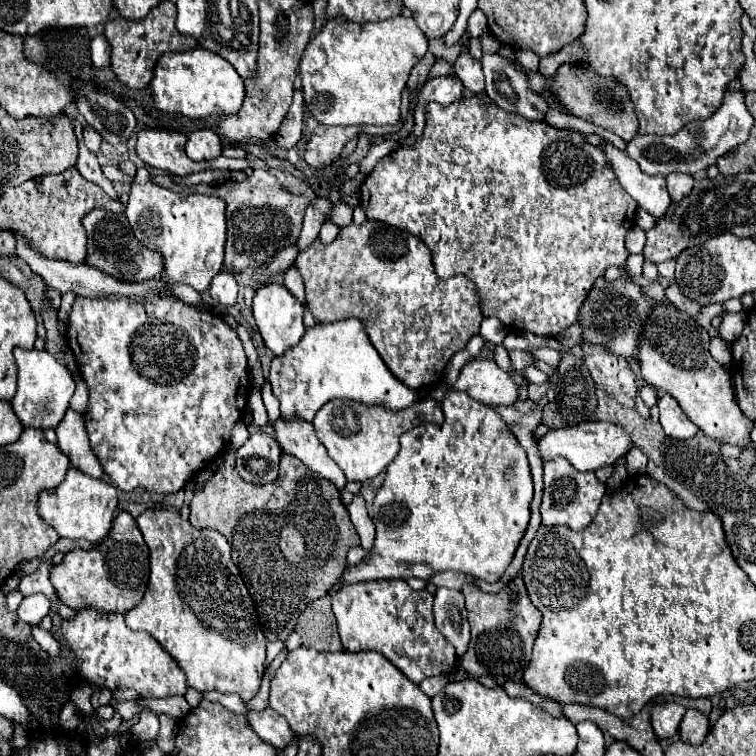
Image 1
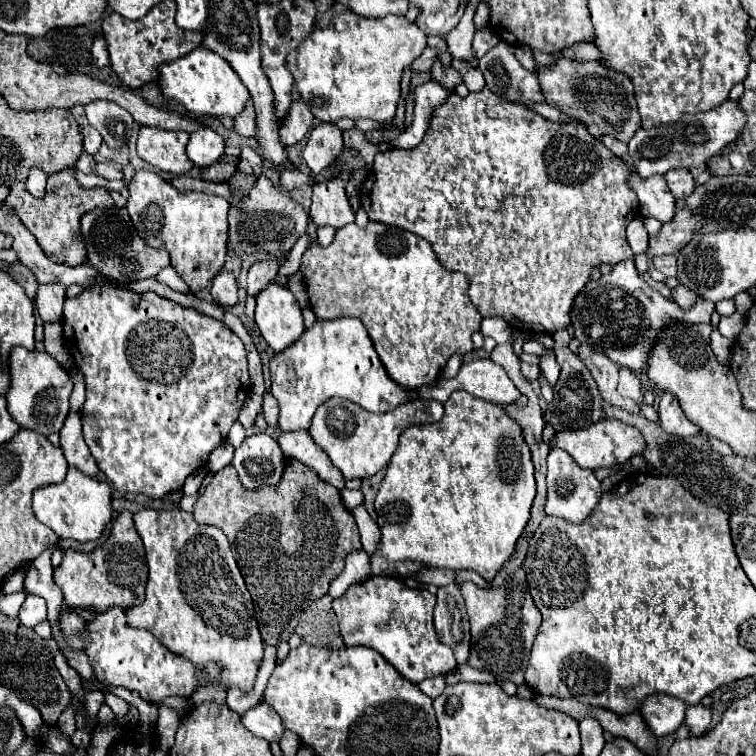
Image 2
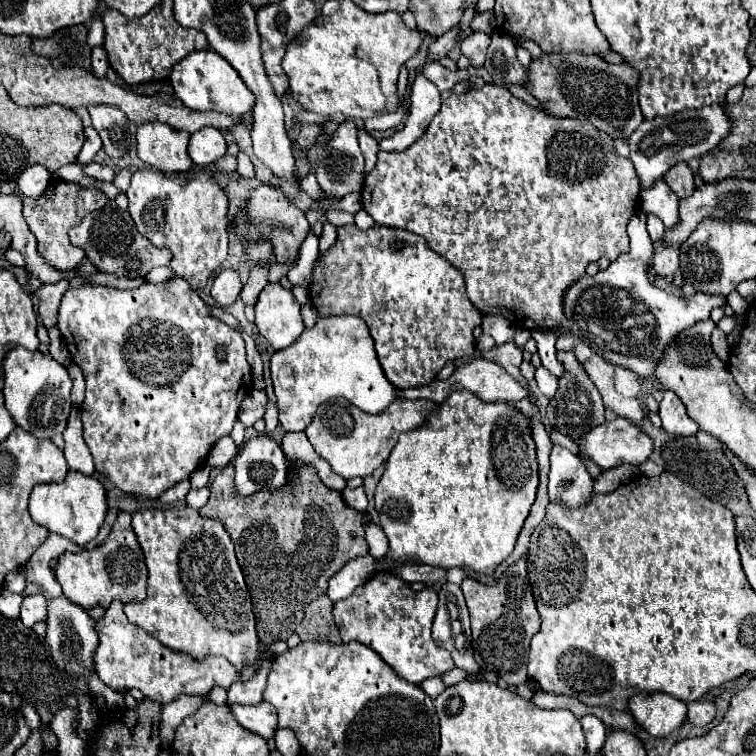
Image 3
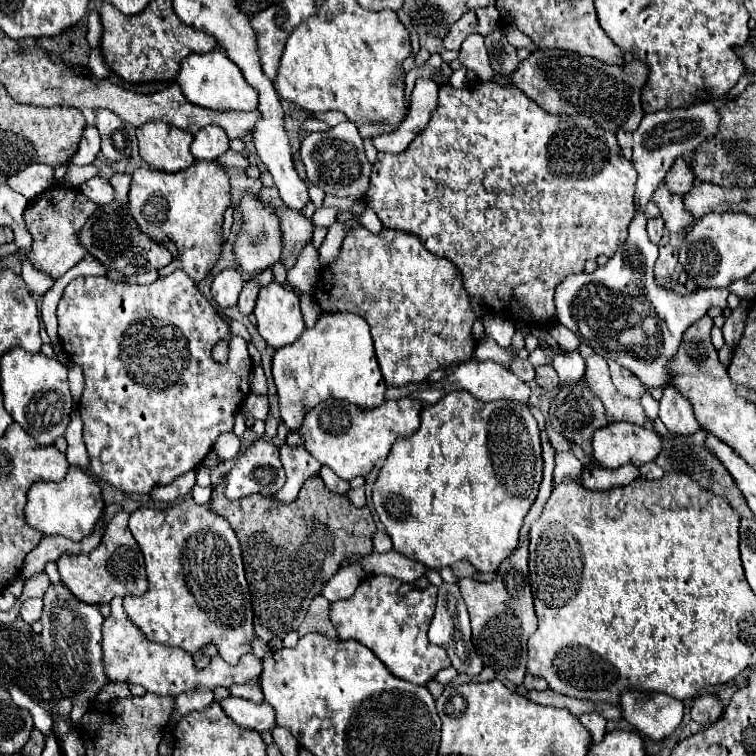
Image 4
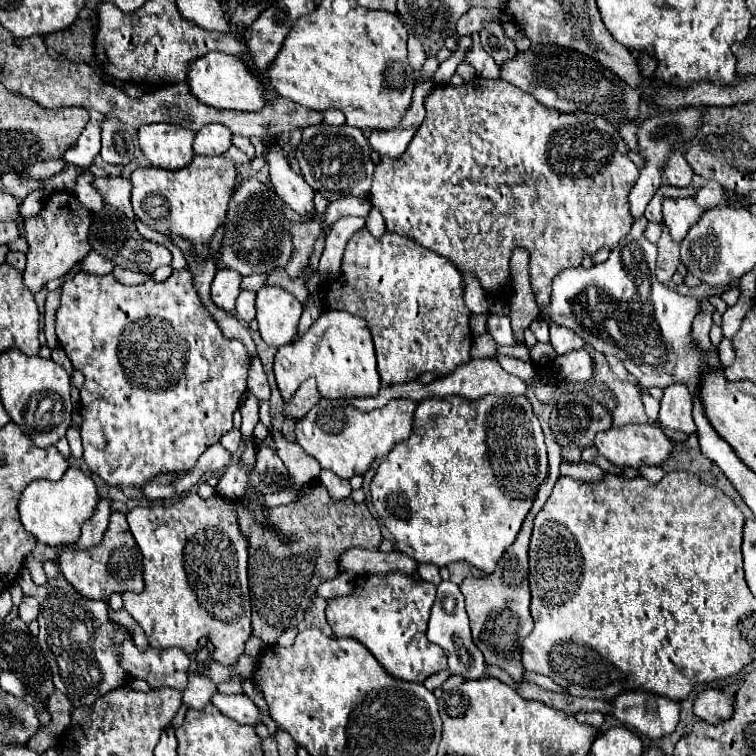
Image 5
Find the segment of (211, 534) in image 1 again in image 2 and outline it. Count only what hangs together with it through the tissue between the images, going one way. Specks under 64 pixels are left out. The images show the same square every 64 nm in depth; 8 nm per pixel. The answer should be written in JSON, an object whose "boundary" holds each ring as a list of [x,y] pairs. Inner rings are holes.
{"boundary":[[[140,510],[134,524],[144,542],[150,576],[146,600],[126,610],[128,624],[152,632],[168,650],[186,656],[200,668],[200,678],[204,662],[220,662],[222,686],[252,690],[264,642],[226,534],[218,526],[198,524],[194,514],[184,510]]]}

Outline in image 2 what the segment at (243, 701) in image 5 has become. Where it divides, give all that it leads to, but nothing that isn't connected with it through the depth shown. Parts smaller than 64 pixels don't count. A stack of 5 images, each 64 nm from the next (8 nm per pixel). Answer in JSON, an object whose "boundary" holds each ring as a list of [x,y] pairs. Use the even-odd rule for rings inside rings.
{"boundary":[[[260,702],[258,706],[246,710],[242,716],[240,716],[242,724],[254,734],[254,736],[260,736],[268,742],[272,740],[280,740],[282,732],[284,732],[284,726],[282,726],[282,720],[280,716],[274,712],[274,708],[270,708],[270,704],[266,702]]]}

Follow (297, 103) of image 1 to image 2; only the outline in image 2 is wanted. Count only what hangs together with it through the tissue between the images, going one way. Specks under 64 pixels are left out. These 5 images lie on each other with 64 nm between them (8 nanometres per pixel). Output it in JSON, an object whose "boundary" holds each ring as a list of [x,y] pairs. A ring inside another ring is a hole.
{"boundary":[[[302,100],[294,102],[290,106],[288,116],[282,122],[282,128],[280,128],[282,142],[286,146],[292,146],[292,144],[300,142],[304,138],[304,134],[310,130],[312,124],[314,124],[314,114],[308,110],[308,106]]]}

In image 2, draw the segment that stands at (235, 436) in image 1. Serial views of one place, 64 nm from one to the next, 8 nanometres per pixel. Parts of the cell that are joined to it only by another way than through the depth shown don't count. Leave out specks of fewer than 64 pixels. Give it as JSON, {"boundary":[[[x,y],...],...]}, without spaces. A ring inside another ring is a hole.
{"boundary":[[[236,422],[236,424],[230,428],[228,442],[230,442],[234,448],[238,448],[238,446],[244,442],[244,438],[246,438],[246,434],[244,434],[244,428],[242,428],[242,424],[240,424],[240,422]]]}

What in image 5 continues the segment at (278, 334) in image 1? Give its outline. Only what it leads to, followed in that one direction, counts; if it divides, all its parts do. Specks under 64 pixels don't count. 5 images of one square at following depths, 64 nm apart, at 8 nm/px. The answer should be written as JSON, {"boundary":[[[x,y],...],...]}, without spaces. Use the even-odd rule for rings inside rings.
{"boundary":[[[262,286],[256,294],[256,322],[262,340],[280,348],[294,340],[302,304],[280,286]]]}

